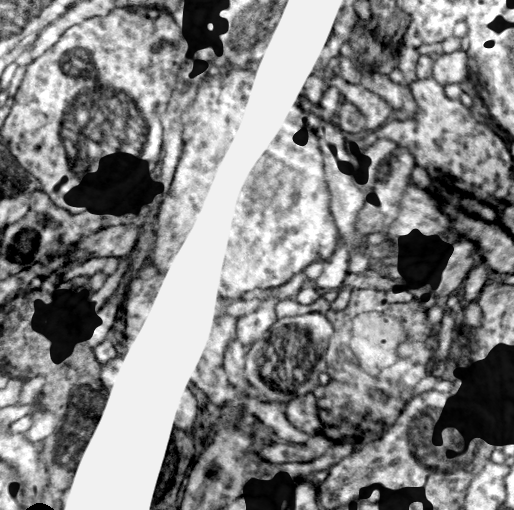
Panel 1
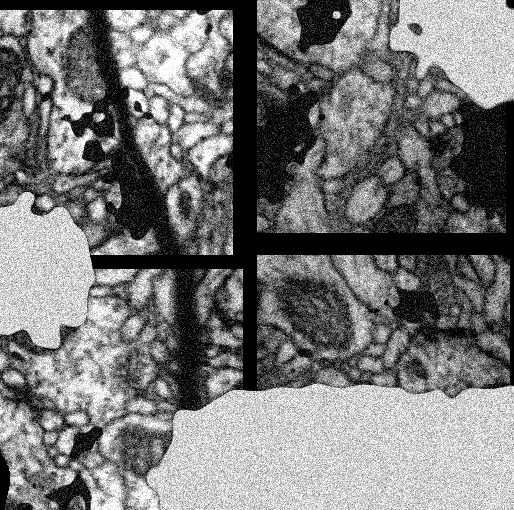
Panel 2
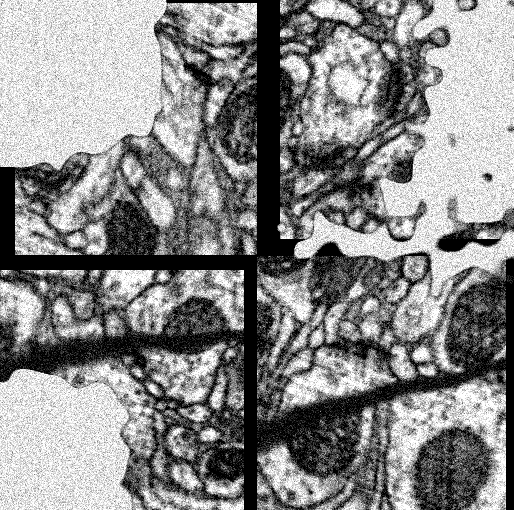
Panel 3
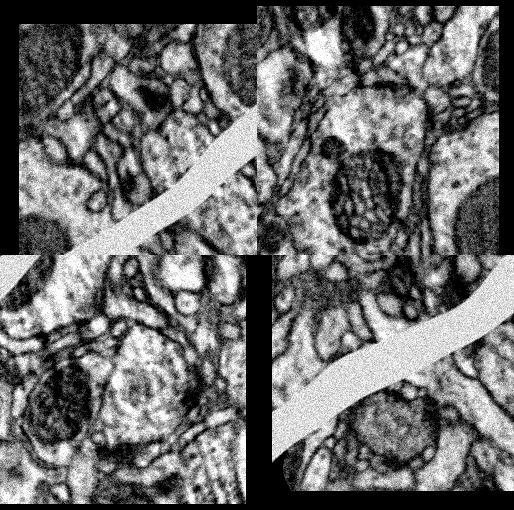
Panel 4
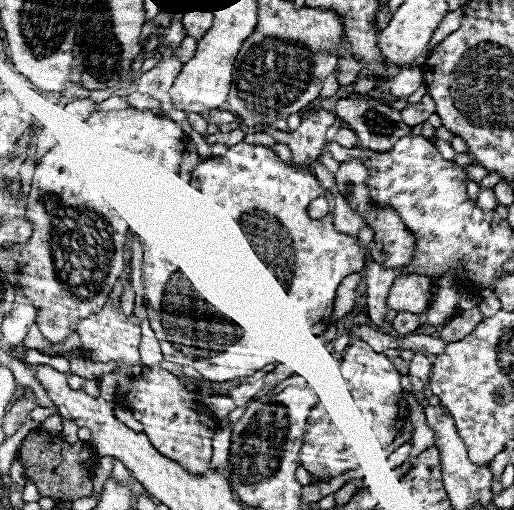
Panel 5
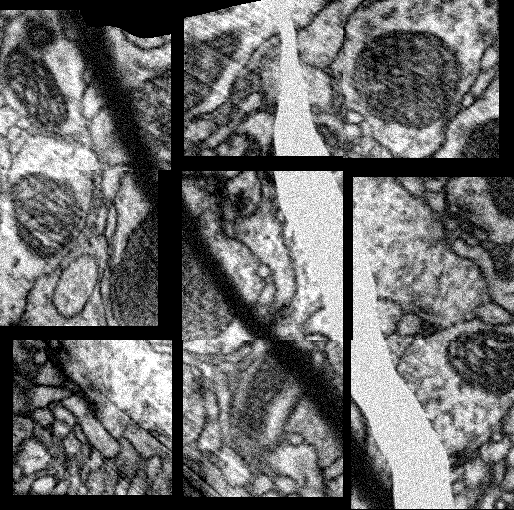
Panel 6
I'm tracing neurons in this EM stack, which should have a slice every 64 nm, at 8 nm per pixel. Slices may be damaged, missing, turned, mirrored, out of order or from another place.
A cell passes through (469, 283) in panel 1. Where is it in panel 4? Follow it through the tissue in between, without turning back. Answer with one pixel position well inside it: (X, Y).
(226, 284)

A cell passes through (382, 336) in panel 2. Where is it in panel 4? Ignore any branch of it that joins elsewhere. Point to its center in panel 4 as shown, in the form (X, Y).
(456, 92)

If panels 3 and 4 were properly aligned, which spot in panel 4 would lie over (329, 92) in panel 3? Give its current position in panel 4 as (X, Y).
(128, 390)

